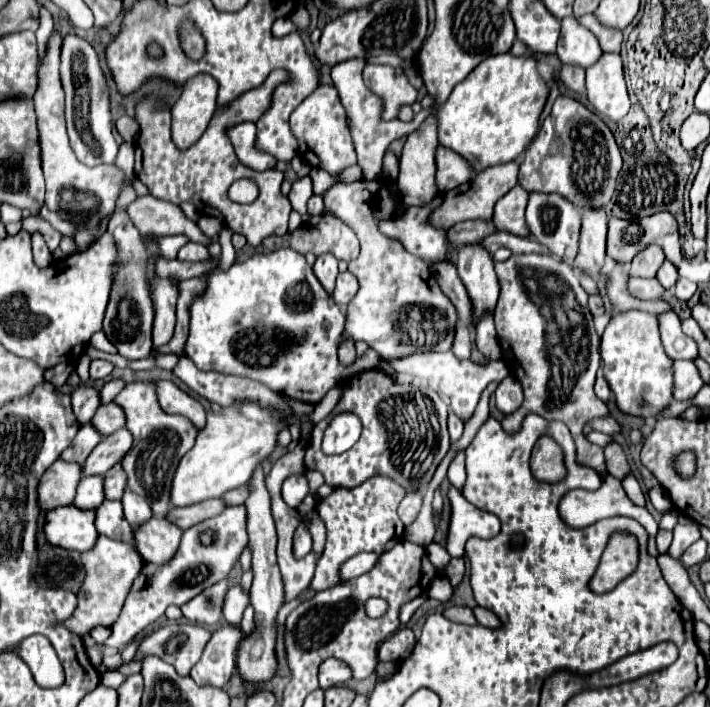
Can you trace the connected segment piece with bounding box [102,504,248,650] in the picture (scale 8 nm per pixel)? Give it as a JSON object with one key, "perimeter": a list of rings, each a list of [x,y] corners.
{"perimeter":[[[228,506],[222,514],[208,518],[192,528],[188,528],[182,536],[182,544],[170,560],[170,564],[154,566],[154,576],[146,580],[146,586],[140,590],[140,582],[134,582],[124,608],[120,612],[120,618],[112,624],[112,634],[102,646],[110,648],[124,648],[138,632],[142,632],[148,624],[158,620],[170,604],[182,606],[190,602],[194,596],[204,592],[206,588],[218,584],[220,580],[228,578],[230,570],[238,562],[240,554],[244,552],[248,544],[248,532],[246,532],[246,506]]]}

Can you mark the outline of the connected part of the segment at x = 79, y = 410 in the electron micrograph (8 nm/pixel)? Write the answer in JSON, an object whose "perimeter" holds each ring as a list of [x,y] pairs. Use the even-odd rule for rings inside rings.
{"perimeter":[[[76,388],[72,392],[72,410],[78,420],[78,426],[84,426],[92,420],[96,408],[100,406],[98,392],[92,388]]]}

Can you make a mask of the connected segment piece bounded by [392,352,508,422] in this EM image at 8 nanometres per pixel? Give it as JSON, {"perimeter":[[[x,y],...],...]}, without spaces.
{"perimeter":[[[426,352],[426,354],[414,354],[402,360],[392,362],[392,366],[396,368],[396,372],[410,372],[418,378],[424,378],[424,382],[440,392],[450,396],[450,406],[454,410],[454,414],[462,420],[468,422],[476,410],[476,398],[480,398],[482,388],[488,382],[496,382],[502,380],[508,374],[508,368],[504,362],[500,360],[488,360],[486,364],[474,364],[472,360],[458,360],[452,352]]]}

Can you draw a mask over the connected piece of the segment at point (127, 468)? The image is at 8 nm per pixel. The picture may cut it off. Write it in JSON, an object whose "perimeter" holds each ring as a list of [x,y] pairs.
{"perimeter":[[[154,380],[130,382],[114,398],[114,402],[124,408],[126,428],[134,436],[134,446],[122,460],[124,472],[128,474],[128,488],[134,494],[146,496],[150,508],[152,508],[152,514],[156,518],[166,518],[168,512],[172,510],[170,488],[172,488],[174,472],[176,472],[182,456],[194,446],[198,430],[186,418],[170,416],[170,414],[162,412],[154,388],[156,388]]]}

